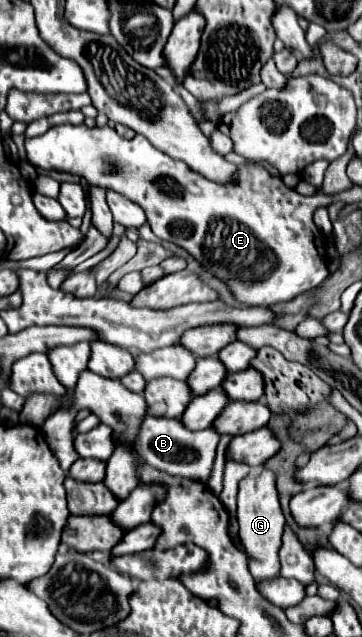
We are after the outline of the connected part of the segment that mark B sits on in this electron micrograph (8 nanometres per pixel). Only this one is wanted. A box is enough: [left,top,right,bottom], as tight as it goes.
[135,415,219,483]

